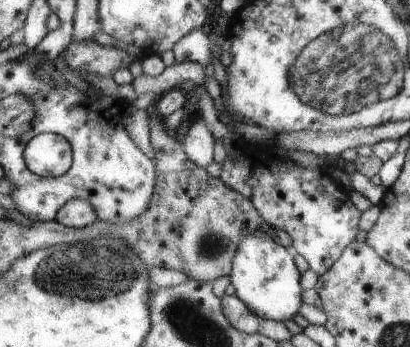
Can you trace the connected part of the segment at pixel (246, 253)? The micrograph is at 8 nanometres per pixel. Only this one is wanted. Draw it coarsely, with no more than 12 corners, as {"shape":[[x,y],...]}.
{"shape":[[264,228],[233,258],[230,282],[262,319],[302,306],[295,251]]}

